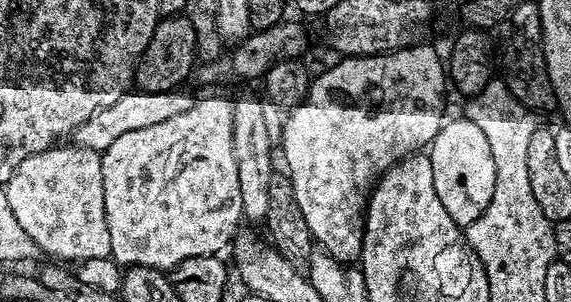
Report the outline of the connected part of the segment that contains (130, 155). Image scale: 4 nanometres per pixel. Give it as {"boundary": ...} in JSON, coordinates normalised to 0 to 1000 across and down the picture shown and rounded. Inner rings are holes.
{"boundary":[[[366,318],[361,331],[347,328],[335,351],[335,364],[320,364],[320,377],[306,377],[303,391],[292,391],[292,404],[278,404],[271,417],[257,417],[257,430],[229,430],[229,444],[215,444],[215,457],[201,457],[201,470],[194,470],[194,483],[187,483],[187,497],[177,507],[177,546],[180,550],[180,682],[187,709],[187,762],[194,772],[194,828],[196,851],[214,881],[254,881],[257,887],[280,887],[284,894],[299,894],[313,868],[320,868],[327,854],[349,854],[350,848],[378,848],[392,838],[403,818],[405,798],[417,765],[415,738],[424,738],[426,719],[422,705],[420,636],[417,566],[412,543],[412,493],[406,483],[406,371],[403,334],[394,334],[387,318]]]}

